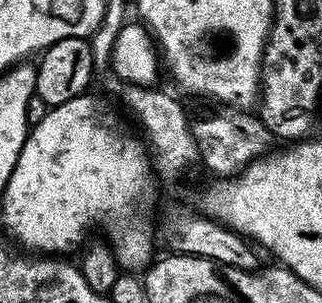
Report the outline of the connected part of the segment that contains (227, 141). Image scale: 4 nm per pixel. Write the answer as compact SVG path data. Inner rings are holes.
M222 109L222 114L217 114L214 118L197 118L192 119L192 134L194 140L197 141L197 148L200 154L200 161L211 173L217 174L222 179L231 178L241 173L246 166L255 158L268 155L271 147L269 145L275 142L273 133L265 127L264 121L256 113L250 112L248 109Z

